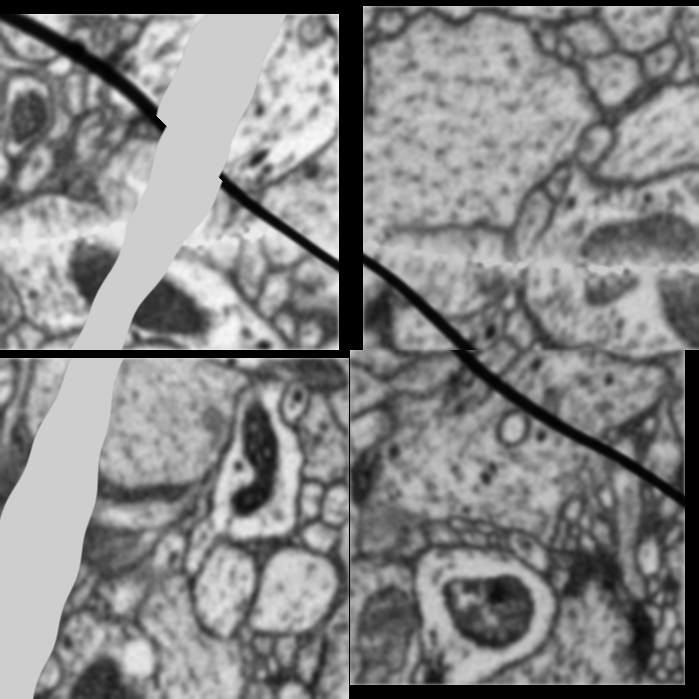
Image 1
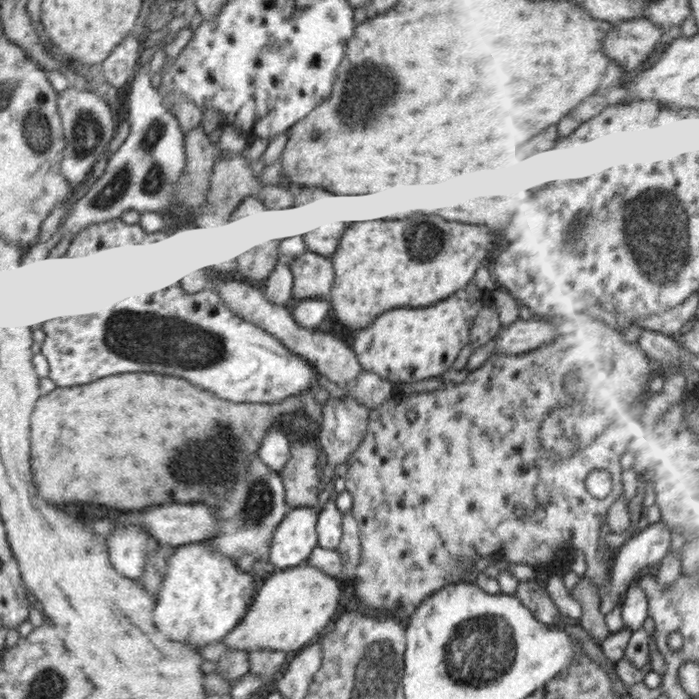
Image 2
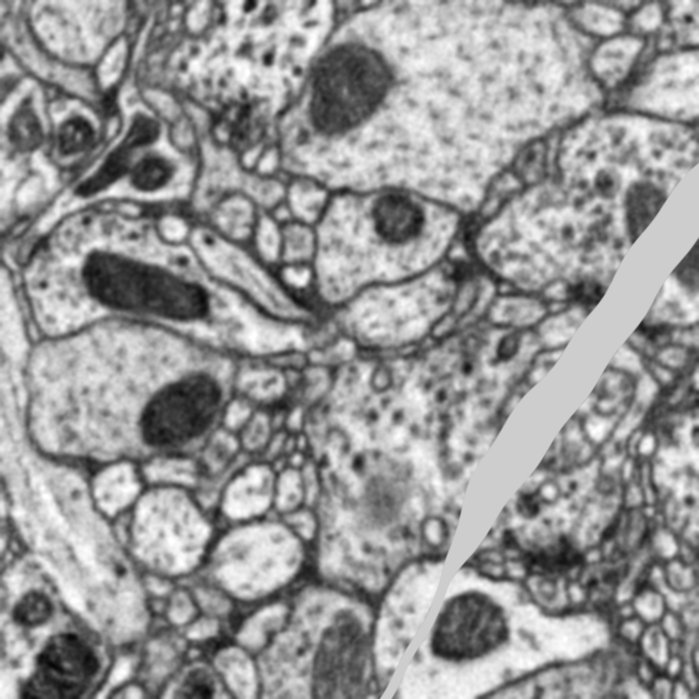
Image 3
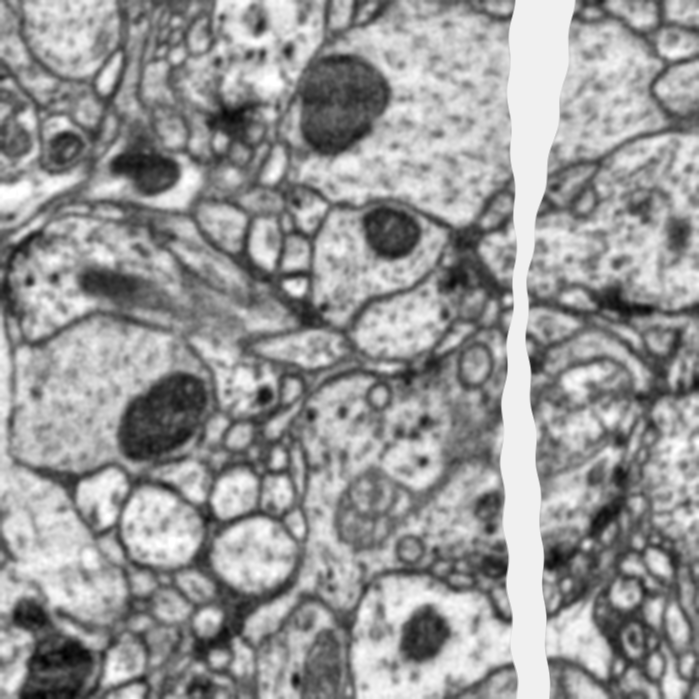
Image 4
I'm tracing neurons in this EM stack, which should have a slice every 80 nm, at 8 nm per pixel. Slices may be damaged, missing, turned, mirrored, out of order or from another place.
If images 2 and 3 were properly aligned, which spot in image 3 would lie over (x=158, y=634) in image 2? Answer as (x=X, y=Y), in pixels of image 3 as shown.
(x=126, y=571)

